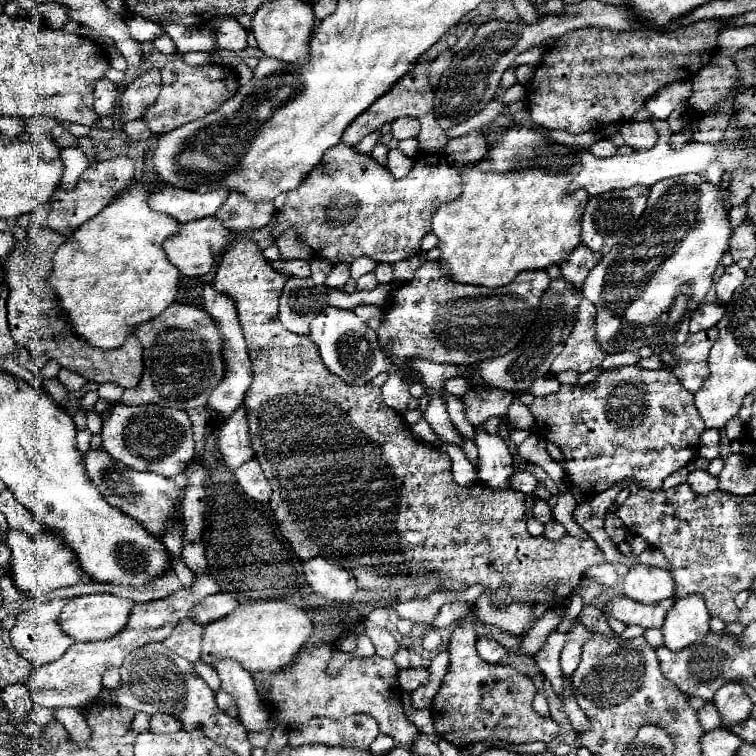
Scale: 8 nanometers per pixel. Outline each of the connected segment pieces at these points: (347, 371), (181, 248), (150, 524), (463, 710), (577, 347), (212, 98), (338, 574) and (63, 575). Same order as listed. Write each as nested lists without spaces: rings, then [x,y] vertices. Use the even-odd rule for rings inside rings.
[[[326,308],[322,310],[310,326],[310,338],[320,350],[320,356],[326,364],[326,368],[340,376],[346,384],[368,384],[376,374],[386,372],[392,362],[384,356],[384,352],[378,346],[376,332],[368,328],[368,324],[356,316],[352,310],[338,310],[338,308]]]
[[[200,218],[200,220],[194,220],[194,222],[186,222],[180,226],[180,230],[170,236],[168,240],[164,240],[162,248],[168,256],[168,260],[184,274],[184,276],[192,276],[192,278],[198,278],[198,276],[204,276],[210,272],[212,264],[214,264],[214,258],[216,254],[222,250],[222,246],[228,242],[230,234],[228,230],[220,224],[220,220],[216,218]]]
[[[102,448],[86,452],[84,462],[86,462],[86,472],[88,472],[90,480],[94,484],[102,484],[104,500],[110,506],[122,510],[126,516],[138,520],[154,536],[164,536],[166,534],[166,522],[178,520],[176,506],[182,498],[182,490],[174,480],[164,478],[164,476],[154,474],[154,472],[136,472],[136,470],[112,460]]]
[[[476,620],[456,628],[448,646],[450,668],[432,702],[432,718],[438,736],[458,748],[486,740],[506,740],[512,744],[536,740],[546,744],[552,742],[560,734],[560,728],[554,720],[540,718],[532,710],[532,700],[536,694],[532,678],[516,672],[509,665],[484,662],[475,649],[477,635],[474,624]]]
[[[582,298],[576,312],[576,326],[568,336],[568,346],[560,352],[558,364],[554,364],[552,372],[574,370],[574,372],[588,372],[598,368],[604,360],[604,352],[600,350],[598,342],[594,340],[596,334],[595,306],[586,298]]]
[[[180,58],[168,62],[161,69],[162,92],[158,100],[146,110],[144,122],[148,128],[160,136],[166,134],[182,124],[198,120],[208,112],[216,110],[222,102],[232,98],[238,90],[238,72],[232,66],[218,66],[218,64],[190,65]]]
[[[320,556],[304,564],[304,574],[308,586],[326,600],[348,602],[356,592],[356,580],[352,572],[338,568]]]
[[[10,530],[6,536],[6,544],[12,550],[10,556],[12,582],[26,598],[34,598],[36,594],[48,594],[52,590],[80,582],[82,570],[76,560],[76,554],[72,554],[72,550],[68,550],[56,534],[46,532],[42,538],[32,538],[26,532]]]

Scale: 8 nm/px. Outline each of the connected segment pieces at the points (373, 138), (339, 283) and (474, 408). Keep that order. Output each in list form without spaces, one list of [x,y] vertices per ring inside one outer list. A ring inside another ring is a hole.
[[[374,132],[374,134],[368,134],[358,146],[356,146],[356,150],[358,152],[362,152],[362,154],[370,154],[370,150],[376,146],[376,142],[380,140],[380,132]]]
[[[336,264],[332,268],[332,272],[326,278],[326,286],[328,288],[342,288],[346,284],[346,280],[350,278],[350,264]]]
[[[472,388],[464,398],[466,402],[466,414],[468,414],[468,420],[478,426],[482,424],[484,420],[492,418],[492,416],[506,416],[508,412],[508,406],[510,402],[514,400],[514,394],[512,392],[504,392],[504,390],[490,390],[490,388],[484,388],[484,390],[476,390]]]

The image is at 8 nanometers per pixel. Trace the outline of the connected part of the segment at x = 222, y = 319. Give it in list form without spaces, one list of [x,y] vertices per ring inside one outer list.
[[[206,284],[204,290],[202,290],[202,298],[204,298],[204,310],[208,312],[208,316],[212,316],[214,324],[218,326],[218,332],[222,336],[222,358],[224,358],[224,380],[214,388],[208,404],[220,412],[224,418],[228,418],[236,408],[240,408],[242,404],[242,398],[250,386],[250,380],[252,380],[252,362],[248,358],[248,348],[246,348],[246,340],[244,340],[244,334],[242,334],[242,328],[240,328],[240,322],[238,322],[238,316],[236,316],[236,306],[234,302],[224,296],[224,294],[218,294],[214,290],[212,284]]]

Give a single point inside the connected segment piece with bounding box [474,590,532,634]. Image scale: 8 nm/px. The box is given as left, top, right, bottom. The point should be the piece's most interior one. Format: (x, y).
(516, 619)

